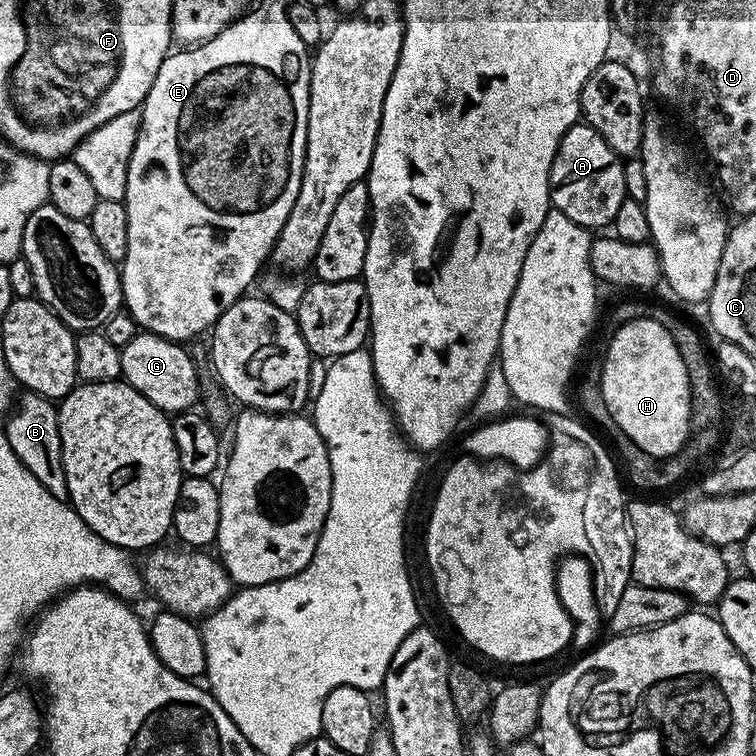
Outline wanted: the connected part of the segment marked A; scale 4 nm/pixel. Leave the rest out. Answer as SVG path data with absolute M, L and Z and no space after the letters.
M577 122L562 138L548 179L548 199L566 218L578 222L584 228L607 229L618 214L618 206L626 199L624 191L624 160L602 142L590 125Z

